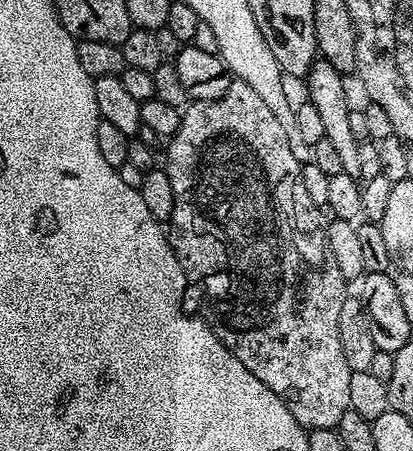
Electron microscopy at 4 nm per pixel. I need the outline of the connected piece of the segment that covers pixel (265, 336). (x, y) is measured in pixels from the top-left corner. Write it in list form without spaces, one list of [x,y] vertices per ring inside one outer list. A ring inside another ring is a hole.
[[[233,78],[222,97],[210,101],[198,99],[189,102],[183,108],[178,129],[167,143],[168,156],[162,163],[162,169],[168,174],[170,189],[174,193],[174,209],[166,220],[168,244],[174,249],[189,284],[200,290],[200,299],[204,302],[203,314],[208,326],[227,345],[230,353],[234,353],[234,357],[238,357],[238,361],[242,361],[242,365],[246,365],[246,369],[250,369],[250,373],[254,373],[258,381],[266,384],[285,403],[301,427],[335,428],[342,413],[350,410],[350,377],[353,373],[346,365],[346,353],[342,353],[342,337],[338,333],[338,317],[342,313],[342,305],[346,298],[346,280],[338,269],[338,261],[330,261],[330,265],[324,261],[324,254],[329,251],[328,245],[322,245],[326,238],[326,227],[316,227],[316,255],[304,255],[304,259],[296,263],[296,247],[304,243],[304,235],[296,235],[296,207],[300,207],[300,195],[304,195],[306,189],[303,188],[302,159],[296,156],[297,148],[286,137],[282,121],[278,121],[278,117],[270,113],[266,101],[262,101],[262,97],[258,97],[258,93],[250,89],[250,85],[246,85],[241,79]]]

